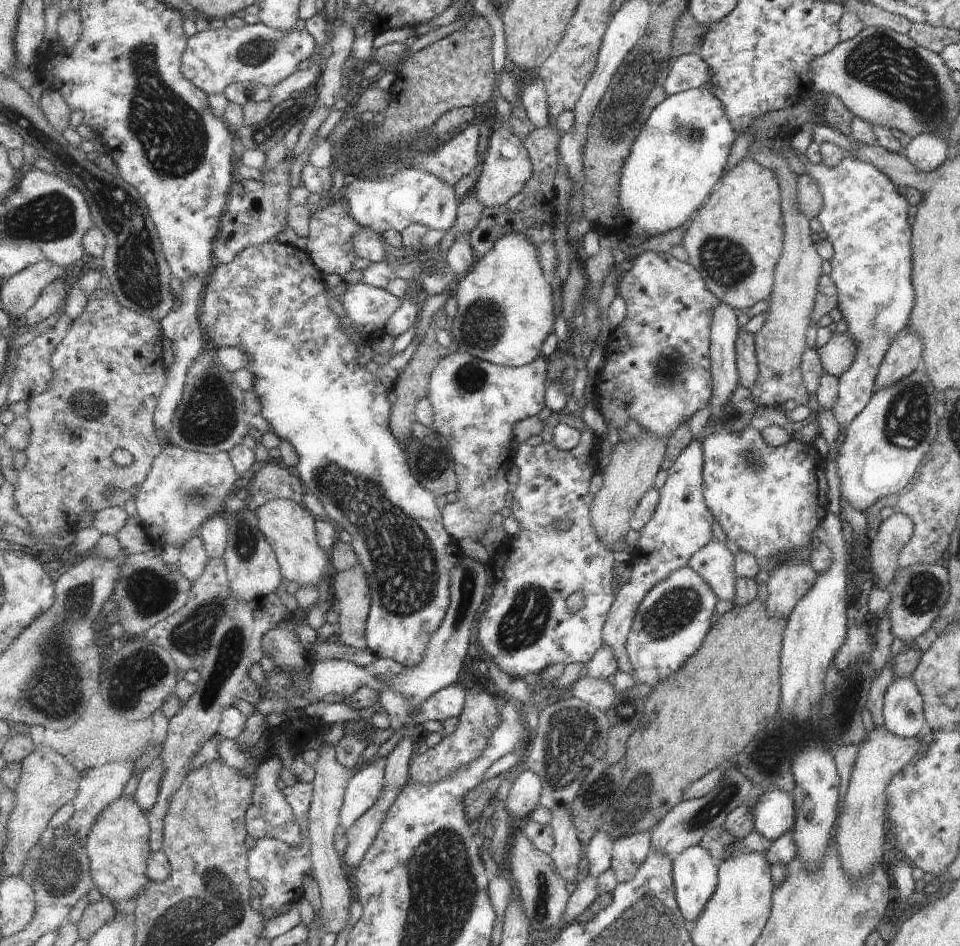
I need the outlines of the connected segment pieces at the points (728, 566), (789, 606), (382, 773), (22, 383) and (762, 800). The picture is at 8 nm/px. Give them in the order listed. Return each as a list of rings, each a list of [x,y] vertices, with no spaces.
[[[712,541],[710,545],[703,546],[691,560],[691,567],[699,571],[704,579],[711,585],[712,590],[720,597],[720,600],[734,601],[736,594],[735,556],[732,556],[726,545],[718,541]]]
[[[809,561],[786,562],[771,572],[767,582],[766,612],[770,618],[787,619],[804,595],[812,588],[818,573]]]
[[[387,758],[362,769],[351,781],[342,809],[342,825],[350,832],[366,812],[372,810],[386,788]]]
[[[62,310],[59,314],[59,320],[53,329],[50,329],[46,334],[40,335],[30,344],[21,348],[14,375],[10,378],[10,390],[7,396],[8,403],[14,404],[14,402],[20,402],[20,400],[30,403],[33,398],[48,392],[52,388],[52,381],[55,377],[53,366],[54,353],[58,346],[64,342],[74,324],[74,318],[66,310]]]
[[[766,791],[758,796],[752,806],[754,828],[768,840],[778,840],[782,834],[794,828],[794,806],[786,791]]]

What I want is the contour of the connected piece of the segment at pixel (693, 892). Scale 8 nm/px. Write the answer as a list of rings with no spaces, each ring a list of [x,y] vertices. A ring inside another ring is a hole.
[[[702,846],[685,850],[675,858],[675,882],[677,897],[692,925],[716,890],[718,884],[718,862]]]

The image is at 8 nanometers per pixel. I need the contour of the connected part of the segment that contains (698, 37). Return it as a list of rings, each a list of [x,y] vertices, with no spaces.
[[[688,10],[688,14],[684,14],[680,18],[680,26],[676,30],[676,36],[674,36],[672,47],[674,57],[677,59],[686,54],[699,53],[704,35],[708,30],[709,26],[700,24],[698,19],[692,14],[692,11]]]

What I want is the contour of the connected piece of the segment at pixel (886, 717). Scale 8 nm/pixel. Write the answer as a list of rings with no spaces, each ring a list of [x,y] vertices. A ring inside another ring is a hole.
[[[912,677],[895,678],[883,698],[883,725],[896,736],[914,738],[927,730],[924,698]]]

